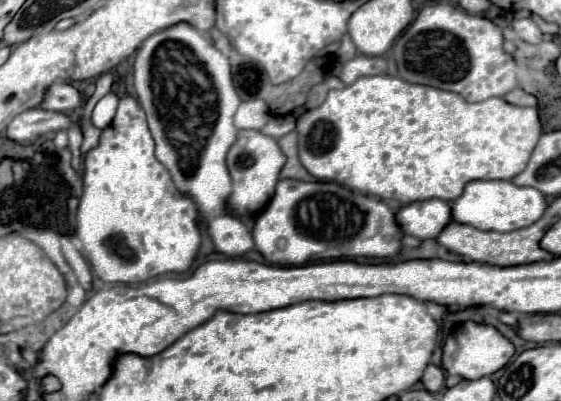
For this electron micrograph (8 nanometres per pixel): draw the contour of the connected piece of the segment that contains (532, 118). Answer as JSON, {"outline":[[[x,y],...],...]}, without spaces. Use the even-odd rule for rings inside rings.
{"outline":[[[374,75],[374,77],[360,77],[358,81],[354,81],[352,85],[344,87],[344,89],[336,89],[330,91],[326,101],[320,107],[314,107],[310,111],[306,111],[304,115],[298,117],[296,123],[296,133],[298,133],[298,155],[300,155],[300,163],[304,165],[304,169],[320,179],[320,181],[334,181],[340,183],[344,187],[374,195],[378,199],[392,199],[398,201],[402,205],[408,203],[416,203],[416,201],[424,201],[424,199],[444,199],[444,201],[454,201],[462,195],[466,183],[474,181],[474,179],[504,179],[510,181],[514,179],[528,163],[532,149],[536,147],[542,129],[540,129],[540,119],[538,119],[538,109],[536,107],[516,107],[506,103],[502,97],[492,97],[480,103],[470,103],[466,101],[462,95],[456,95],[452,91],[440,91],[436,87],[424,87],[424,85],[414,85],[408,83],[400,77],[390,77],[390,75]]]}

